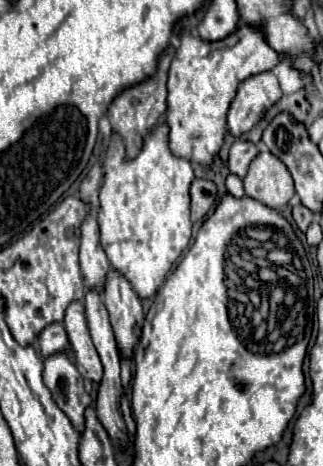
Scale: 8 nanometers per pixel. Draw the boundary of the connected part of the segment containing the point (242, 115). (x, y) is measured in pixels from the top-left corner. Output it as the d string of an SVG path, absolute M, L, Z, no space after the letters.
M272 71L258 73L240 83L236 99L228 111L228 131L232 137L248 133L262 121L266 111L282 97L278 79Z

